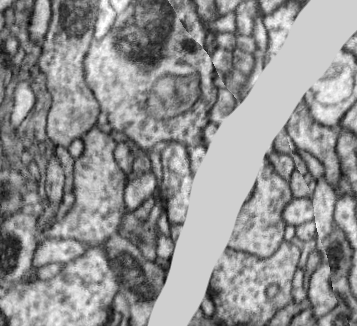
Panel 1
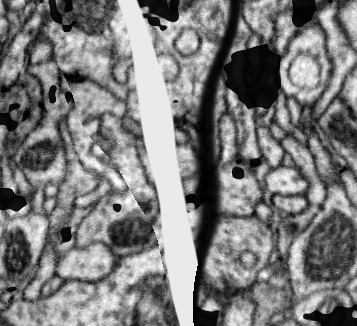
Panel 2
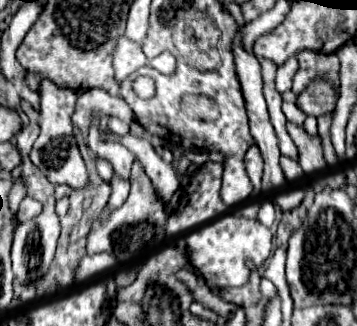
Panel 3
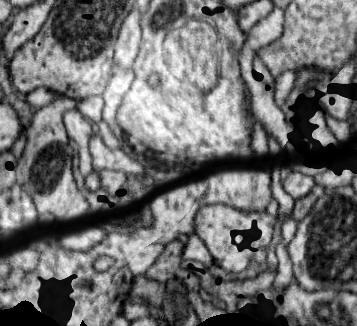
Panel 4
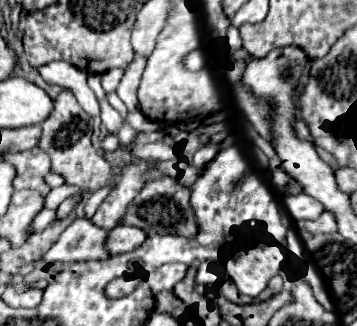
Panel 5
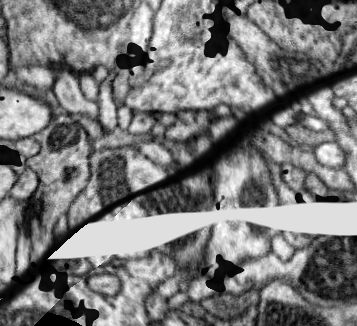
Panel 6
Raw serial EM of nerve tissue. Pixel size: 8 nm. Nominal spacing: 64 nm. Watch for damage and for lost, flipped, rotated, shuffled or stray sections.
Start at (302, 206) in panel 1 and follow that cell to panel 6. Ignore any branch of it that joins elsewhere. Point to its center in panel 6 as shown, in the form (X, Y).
(329, 154)

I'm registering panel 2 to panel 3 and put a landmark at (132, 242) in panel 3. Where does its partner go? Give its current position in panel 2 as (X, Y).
(137, 235)

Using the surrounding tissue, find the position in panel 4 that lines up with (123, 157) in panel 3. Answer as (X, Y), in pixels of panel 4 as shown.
(111, 177)

